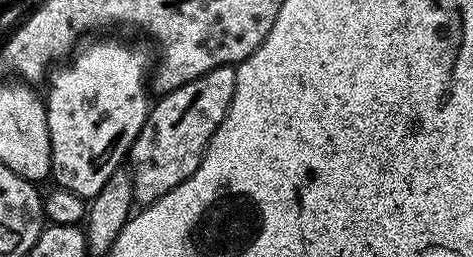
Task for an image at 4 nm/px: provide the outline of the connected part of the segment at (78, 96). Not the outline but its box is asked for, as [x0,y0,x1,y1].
[43,41,151,198]

